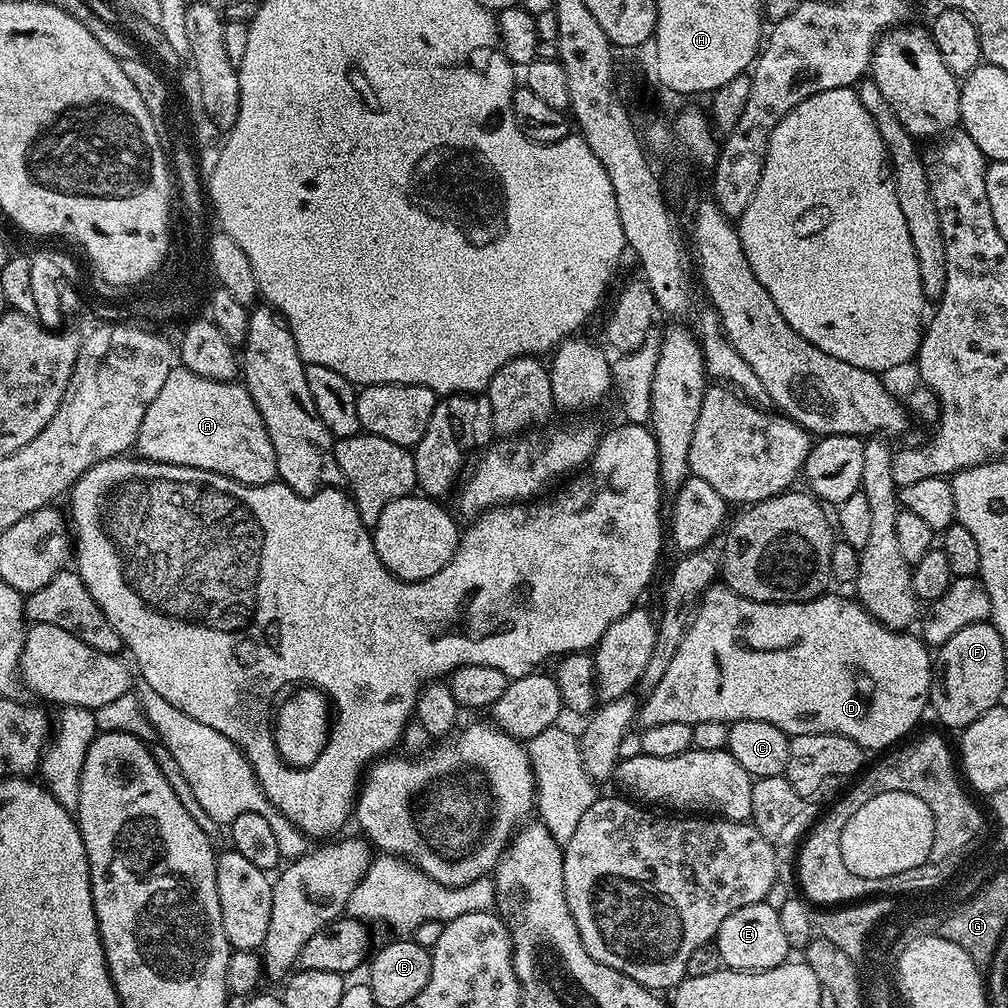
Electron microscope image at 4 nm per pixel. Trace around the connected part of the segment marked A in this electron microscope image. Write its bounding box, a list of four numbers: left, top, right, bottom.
[134,366,277,484]

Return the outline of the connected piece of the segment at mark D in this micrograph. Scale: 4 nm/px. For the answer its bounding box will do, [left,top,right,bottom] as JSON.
[638,586,934,748]

